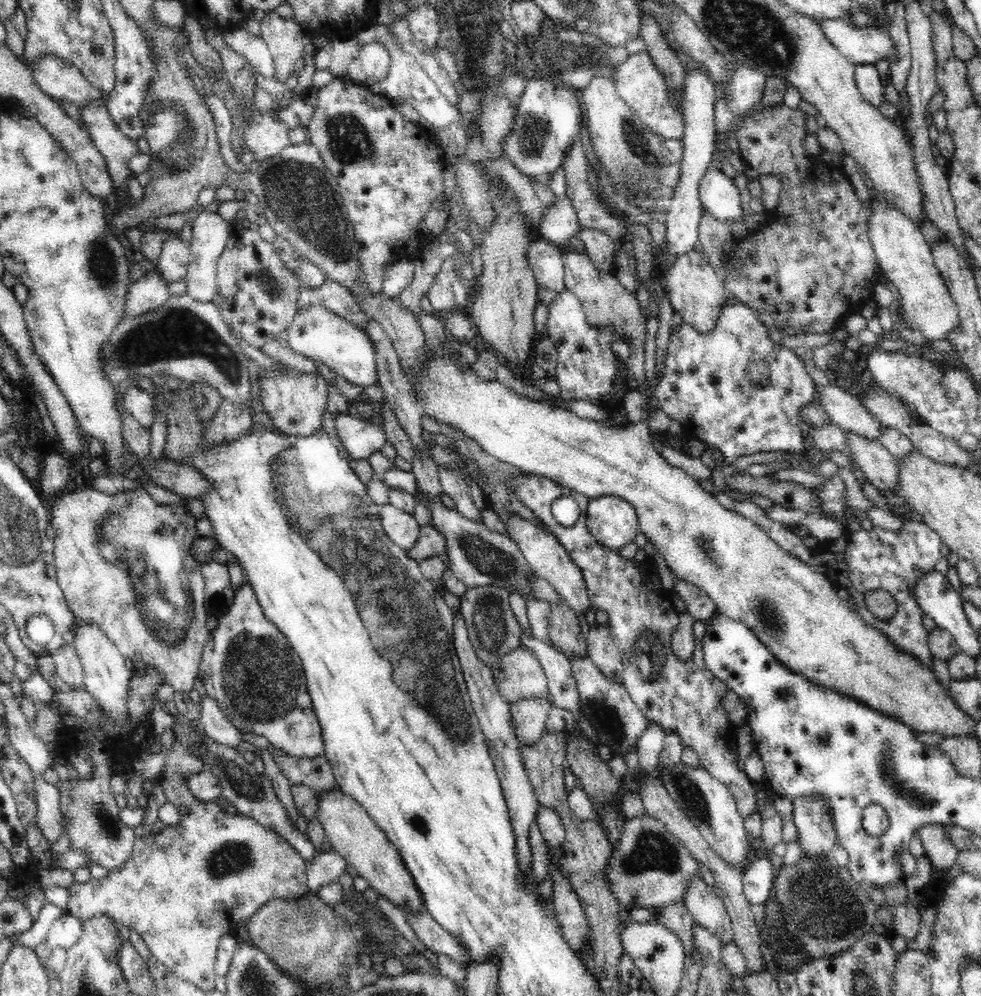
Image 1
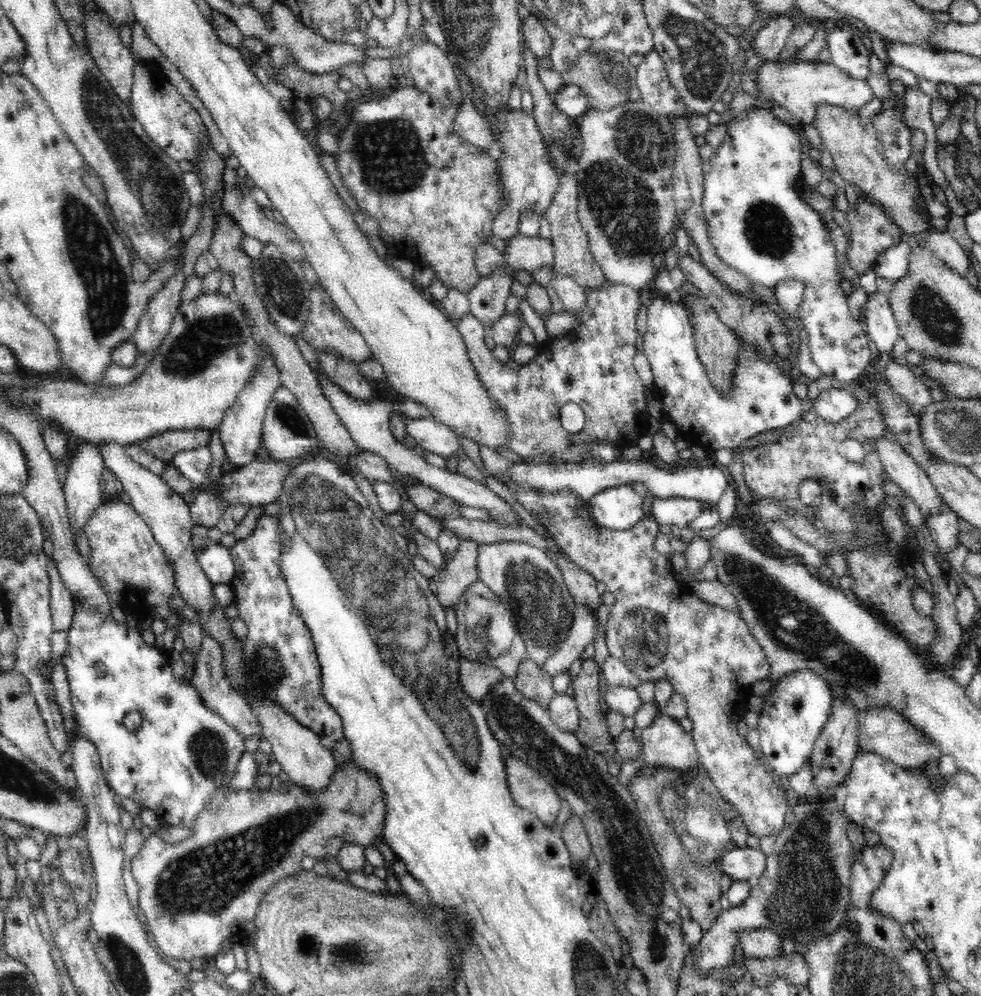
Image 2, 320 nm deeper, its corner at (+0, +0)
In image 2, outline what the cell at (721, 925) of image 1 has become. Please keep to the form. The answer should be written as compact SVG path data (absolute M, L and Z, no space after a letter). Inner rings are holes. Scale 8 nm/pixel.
M768 928L739 931L737 941L746 958L774 959L783 956L783 940Z

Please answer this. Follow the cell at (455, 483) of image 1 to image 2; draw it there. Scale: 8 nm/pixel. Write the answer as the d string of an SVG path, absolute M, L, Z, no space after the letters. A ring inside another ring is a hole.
M461 540L447 567L430 579L430 590L442 609L459 609L463 605L463 593L479 578L476 564L478 543Z

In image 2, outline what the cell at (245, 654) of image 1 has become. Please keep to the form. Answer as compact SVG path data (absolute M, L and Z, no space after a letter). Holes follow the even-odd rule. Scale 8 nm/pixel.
M261 516L254 532L229 548L235 562L235 575L228 584L234 592L232 604L248 628L248 634L242 640L242 651L250 682L238 689L247 691L254 687L258 695L272 699L280 710L288 712L296 722L316 735L339 742L344 727L340 715L321 695L320 663L312 644L312 633L293 607L288 584L281 578L277 566L282 541L284 536L280 535L277 521L272 516Z

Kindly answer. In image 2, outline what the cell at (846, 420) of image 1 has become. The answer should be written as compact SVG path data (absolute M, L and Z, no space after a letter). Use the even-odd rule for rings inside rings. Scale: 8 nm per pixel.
M878 438L877 450L889 478L914 501L926 520L943 509L943 499L932 485L928 474L890 438Z

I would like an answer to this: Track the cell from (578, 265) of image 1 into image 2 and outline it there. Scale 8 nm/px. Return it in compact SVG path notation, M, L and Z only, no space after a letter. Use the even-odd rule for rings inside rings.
M518 233L506 241L503 256L515 270L533 273L536 269L554 264L554 249L549 238L527 237Z

